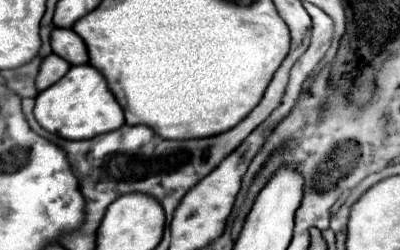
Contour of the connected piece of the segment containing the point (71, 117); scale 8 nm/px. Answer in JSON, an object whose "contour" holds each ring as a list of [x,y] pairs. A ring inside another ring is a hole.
{"contour":[[[75,65],[71,67],[63,79],[59,79],[49,89],[41,91],[35,97],[35,119],[37,123],[63,139],[91,139],[101,133],[109,133],[119,129],[125,119],[123,111],[107,87],[105,77],[91,65]]]}

